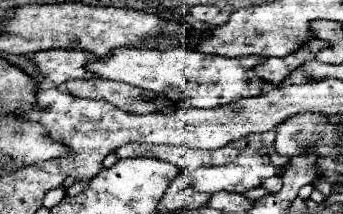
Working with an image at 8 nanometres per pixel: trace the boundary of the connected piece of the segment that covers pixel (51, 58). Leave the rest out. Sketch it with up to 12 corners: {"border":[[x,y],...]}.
{"border":[[50,49],[28,55],[42,77],[56,85],[90,79],[82,49]]}

